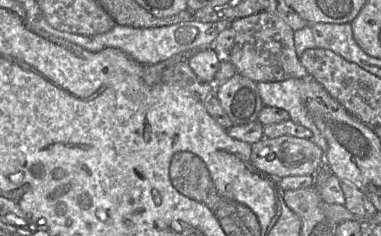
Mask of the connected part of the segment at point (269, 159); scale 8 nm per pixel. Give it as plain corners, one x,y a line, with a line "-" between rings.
290,135
263,137
252,145
251,161
261,172
276,179
315,175
326,165
324,151
312,139

